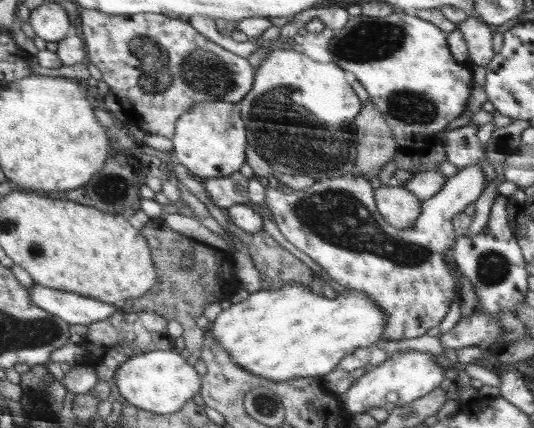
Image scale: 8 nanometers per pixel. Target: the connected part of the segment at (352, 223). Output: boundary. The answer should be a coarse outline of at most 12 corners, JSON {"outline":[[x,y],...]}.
{"outline":[[366,177],[267,186],[284,238],[418,338],[456,298],[450,220],[488,185],[448,178],[412,227]]}

